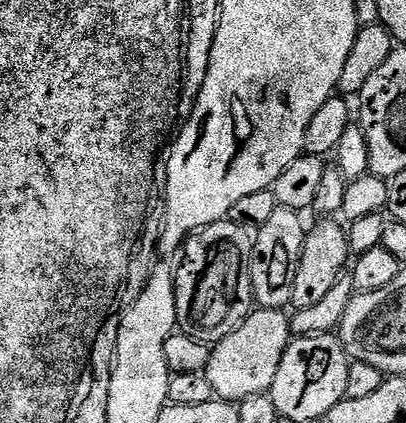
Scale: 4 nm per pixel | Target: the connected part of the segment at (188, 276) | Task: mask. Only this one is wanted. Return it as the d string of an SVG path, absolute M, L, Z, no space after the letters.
M228 218L187 238L174 274L177 331L213 346L250 317L256 308L250 273L253 245L251 233Z

